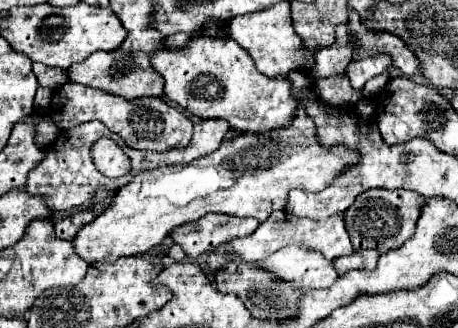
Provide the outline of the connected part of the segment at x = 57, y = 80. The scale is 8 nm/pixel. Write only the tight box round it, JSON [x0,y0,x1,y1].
[33,63,67,89]

